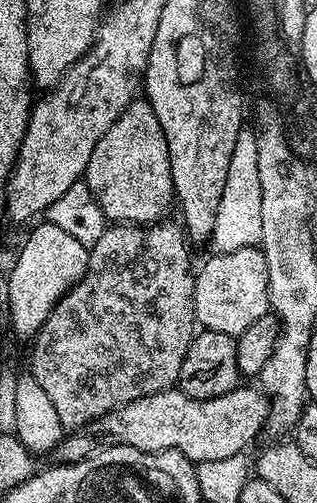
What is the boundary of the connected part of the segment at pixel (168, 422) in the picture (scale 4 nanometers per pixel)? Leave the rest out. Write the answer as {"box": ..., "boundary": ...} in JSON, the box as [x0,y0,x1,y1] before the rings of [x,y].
{"box":[100,387,270,463],"boundary":[[[171,387],[153,393],[144,395],[127,405],[116,407],[112,412],[105,413],[100,418],[102,425],[102,442],[103,446],[107,445],[127,445],[136,447],[136,451],[145,453],[163,453],[171,449],[180,451],[190,461],[195,463],[212,460],[224,460],[237,453],[245,454],[247,448],[253,443],[258,432],[266,429],[266,416],[270,414],[270,403],[261,388],[245,389],[239,387],[228,391],[228,395],[220,395],[216,399],[192,399],[184,395],[182,390],[177,387]]]}

